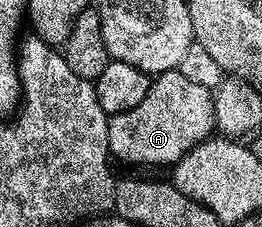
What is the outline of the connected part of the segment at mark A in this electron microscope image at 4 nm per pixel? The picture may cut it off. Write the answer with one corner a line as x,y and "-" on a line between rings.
179,69
155,74
146,99
138,107
109,116
109,154
128,165
175,165
182,155
217,132
213,96
213,90
186,79

